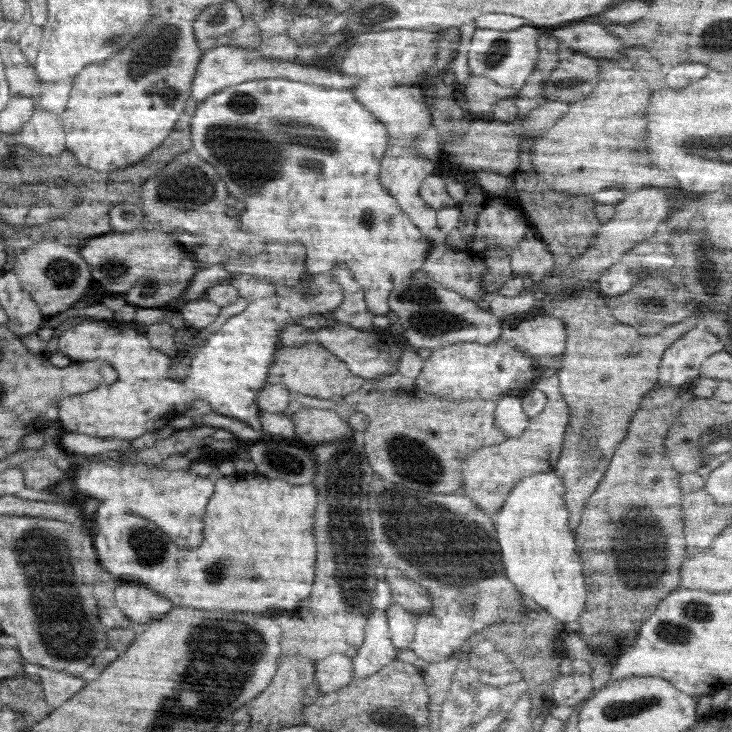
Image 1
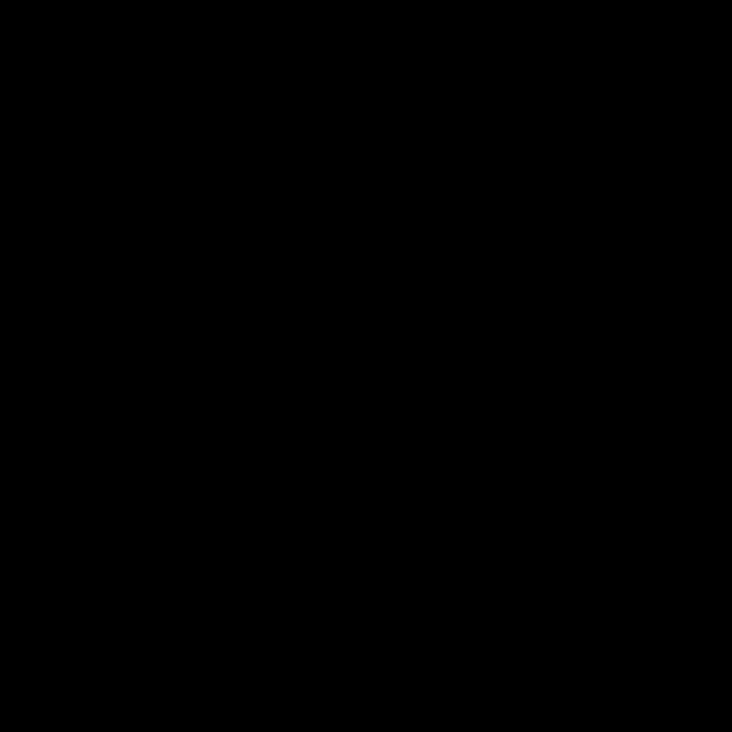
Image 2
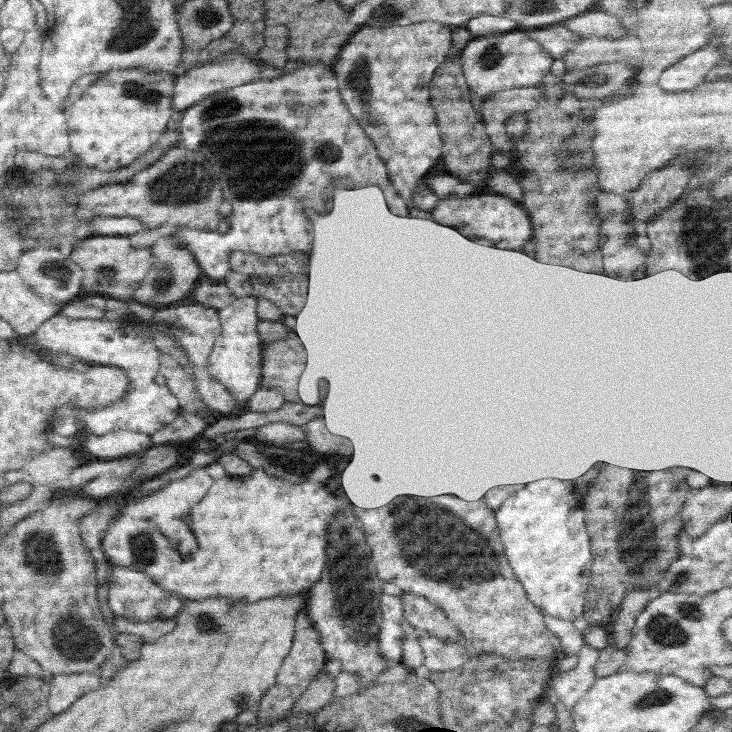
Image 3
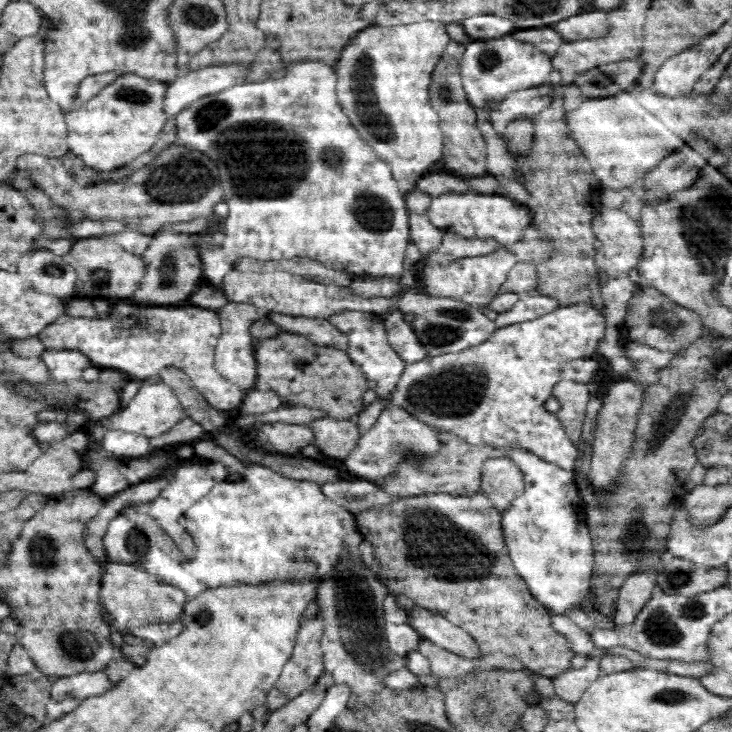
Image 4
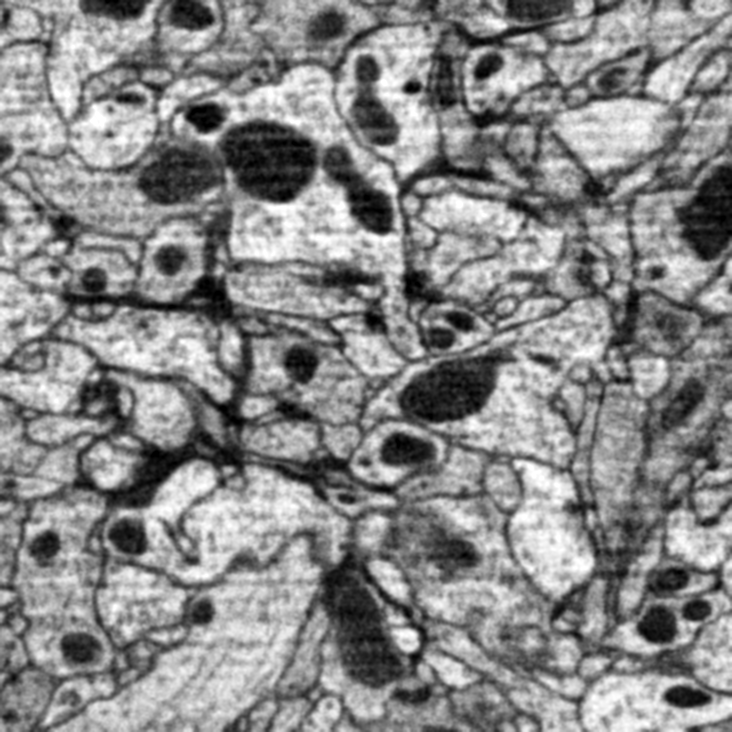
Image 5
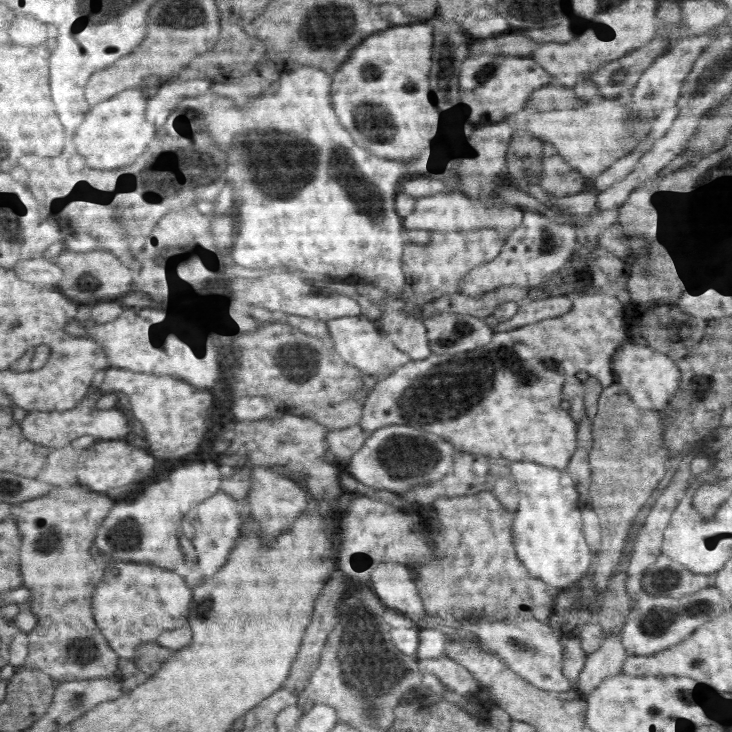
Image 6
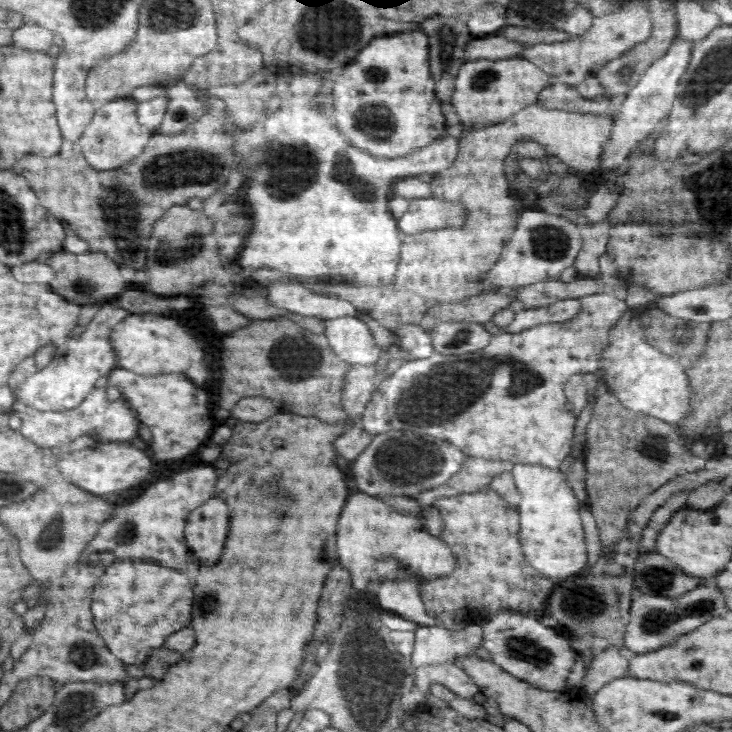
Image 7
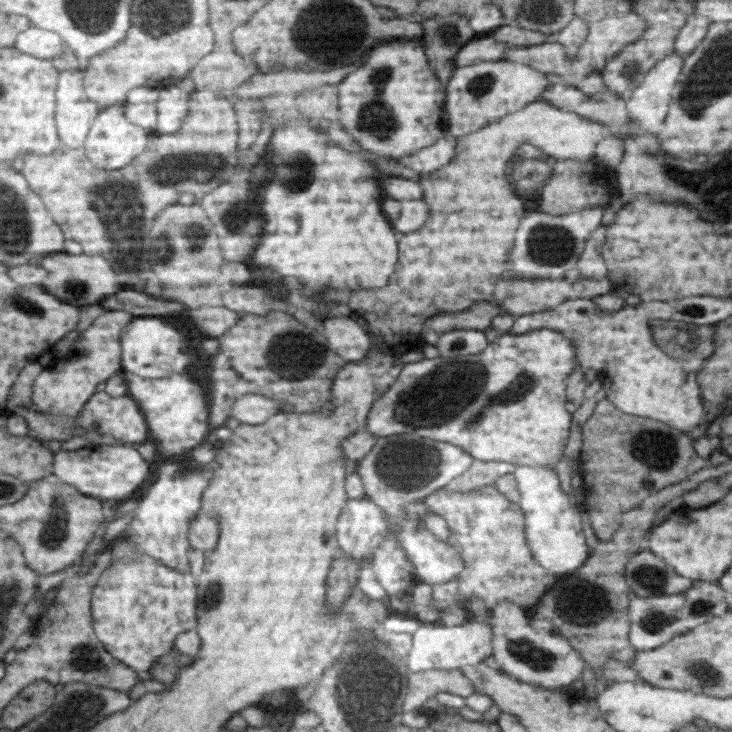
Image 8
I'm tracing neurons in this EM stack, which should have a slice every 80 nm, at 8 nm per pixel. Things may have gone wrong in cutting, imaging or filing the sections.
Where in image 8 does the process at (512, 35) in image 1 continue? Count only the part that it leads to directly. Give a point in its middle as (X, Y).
(478, 94)

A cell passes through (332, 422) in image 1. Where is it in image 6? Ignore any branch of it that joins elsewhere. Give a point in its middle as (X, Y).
(346, 443)

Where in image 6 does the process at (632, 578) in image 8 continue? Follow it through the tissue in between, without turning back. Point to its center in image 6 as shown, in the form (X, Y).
(665, 577)

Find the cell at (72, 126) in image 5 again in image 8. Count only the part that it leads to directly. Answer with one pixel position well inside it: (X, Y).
(114, 142)

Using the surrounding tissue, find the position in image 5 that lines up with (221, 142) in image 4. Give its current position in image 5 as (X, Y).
(221, 142)

